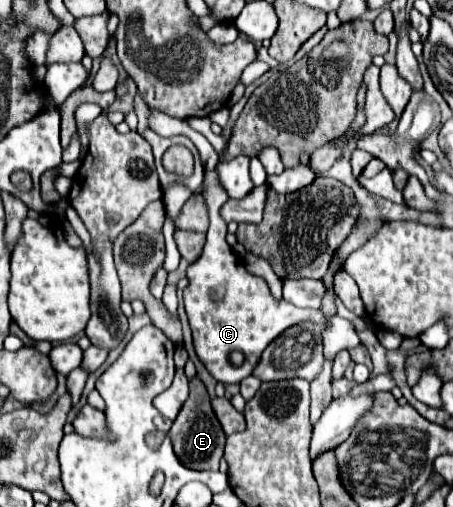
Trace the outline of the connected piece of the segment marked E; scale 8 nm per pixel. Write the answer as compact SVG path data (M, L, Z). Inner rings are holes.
M190 389L190 395L186 403L182 405L178 417L174 419L174 425L170 429L170 439L174 443L174 451L178 459L190 467L190 469L210 469L218 471L220 459L224 455L224 443L226 435L222 431L222 425L214 417L214 409L210 405L210 397L206 395L206 389Z

